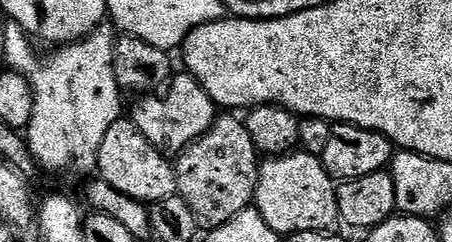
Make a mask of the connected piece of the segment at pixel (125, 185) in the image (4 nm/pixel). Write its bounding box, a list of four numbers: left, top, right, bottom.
[96,119,176,203]

